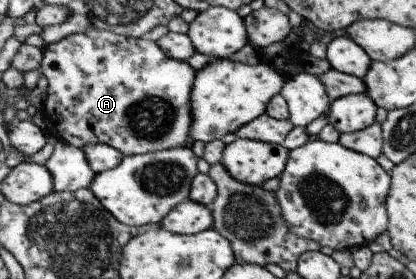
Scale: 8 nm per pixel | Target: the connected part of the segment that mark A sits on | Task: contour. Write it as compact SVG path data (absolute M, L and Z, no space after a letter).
M90 29L47 45L40 71L49 82L46 107L42 112L45 130L58 140L80 149L105 143L120 150L124 156L189 146L193 122L192 90L197 70L189 61L170 57L159 43Z

